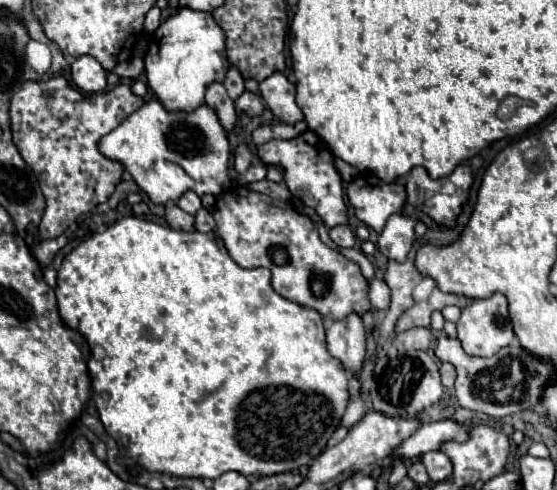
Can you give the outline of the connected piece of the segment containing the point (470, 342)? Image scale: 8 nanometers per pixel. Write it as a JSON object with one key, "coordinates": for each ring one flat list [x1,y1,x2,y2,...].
{"coordinates":[[494,293,488,299,474,299,472,305,462,309,462,315,456,325,458,325,458,339,462,343,462,349,468,355,476,355,476,357,490,357,514,339,514,331,508,321,508,301,500,293]]}

